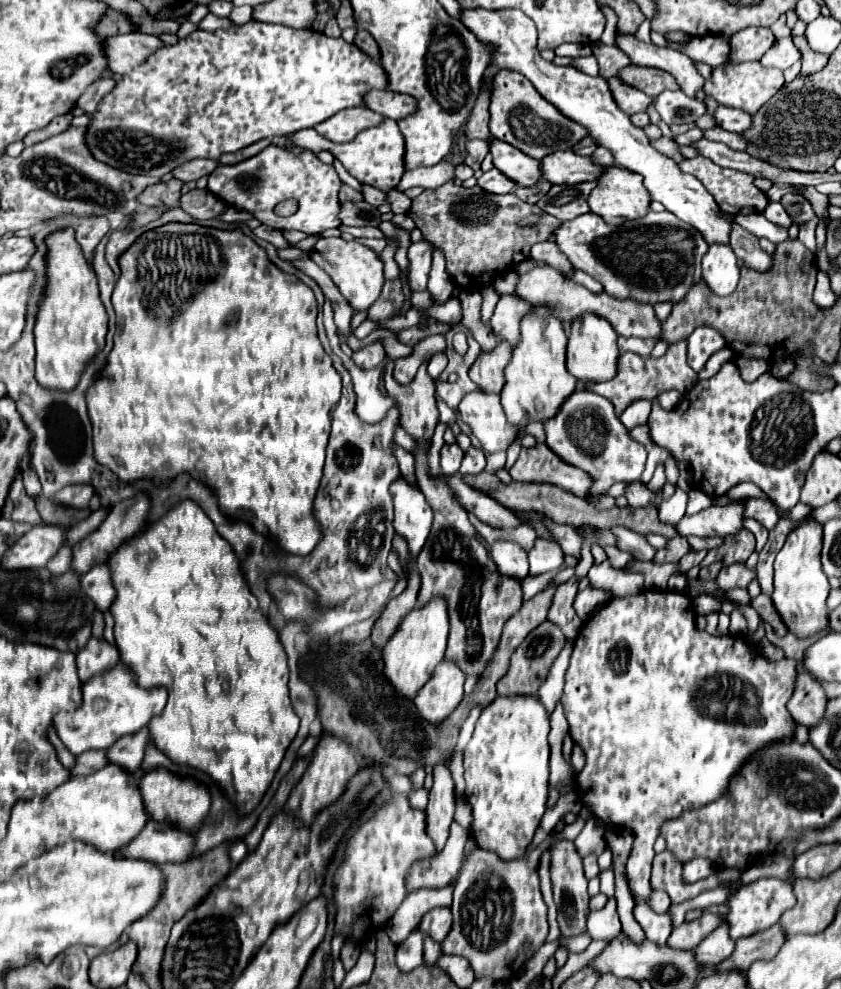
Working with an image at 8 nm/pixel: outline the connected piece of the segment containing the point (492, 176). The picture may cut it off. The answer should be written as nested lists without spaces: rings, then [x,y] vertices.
[[[492,168],[488,172],[484,172],[478,180],[476,186],[480,186],[484,192],[488,194],[508,194],[512,192],[516,186],[512,186],[512,182],[508,182],[508,178],[504,178],[504,174],[500,174],[500,170]]]

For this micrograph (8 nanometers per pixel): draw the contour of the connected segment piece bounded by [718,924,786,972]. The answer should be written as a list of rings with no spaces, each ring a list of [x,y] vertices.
[[[774,924],[772,928],[766,928],[758,934],[740,938],[736,940],[732,956],[718,964],[718,972],[728,972],[734,968],[748,970],[748,966],[756,960],[772,960],[784,942],[786,942],[786,932],[782,930],[780,924]]]

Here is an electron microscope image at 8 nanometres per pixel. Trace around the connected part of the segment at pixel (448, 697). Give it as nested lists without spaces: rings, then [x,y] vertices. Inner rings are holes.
[[[442,660],[436,666],[432,678],[414,696],[414,704],[422,718],[432,724],[438,724],[448,718],[464,696],[464,680],[464,672],[460,672],[454,662]]]

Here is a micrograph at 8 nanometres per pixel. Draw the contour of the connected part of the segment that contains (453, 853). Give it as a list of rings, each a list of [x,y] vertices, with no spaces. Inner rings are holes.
[[[454,822],[448,844],[440,852],[440,856],[424,858],[412,864],[410,872],[406,874],[408,894],[420,888],[444,888],[454,884],[462,868],[460,864],[462,864],[466,840],[468,840],[468,830]]]

